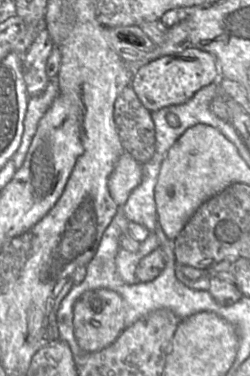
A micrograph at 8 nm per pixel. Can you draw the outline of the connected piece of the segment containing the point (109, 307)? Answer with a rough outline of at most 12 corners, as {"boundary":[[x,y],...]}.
{"boundary":[[84,292],[73,307],[76,341],[86,353],[125,329],[122,297]]}

